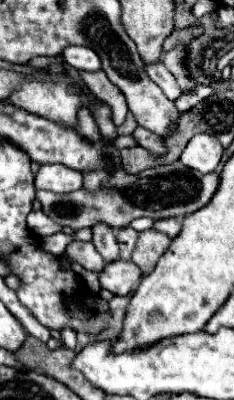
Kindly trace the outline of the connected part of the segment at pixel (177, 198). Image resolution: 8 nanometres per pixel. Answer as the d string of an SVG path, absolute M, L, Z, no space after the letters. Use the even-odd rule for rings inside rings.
M174 162L174 164L166 164L166 166L148 168L134 176L120 172L112 178L110 184L112 184L112 188L116 188L116 192L112 192L112 196L108 196L108 192L104 192L104 190L100 190L98 196L88 196L88 192L82 192L82 190L66 194L64 210L62 210L62 196L56 196L52 192L38 190L36 200L42 204L42 212L48 218L52 218L56 224L68 226L72 230L92 226L94 222L106 222L112 228L122 228L140 216L148 216L154 220L182 218L182 216L188 216L188 214L200 210L202 206L208 204L208 200L214 196L216 188L218 188L218 174L216 172L200 174L196 170L186 168L180 162Z

